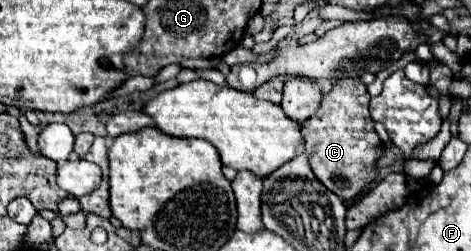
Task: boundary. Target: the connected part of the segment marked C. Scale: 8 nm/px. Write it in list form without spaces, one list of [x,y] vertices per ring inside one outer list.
[[[343,78],[325,94],[315,116],[305,120],[305,154],[319,182],[349,202],[357,198],[371,182],[377,180],[377,162],[385,154],[385,146],[375,132],[369,116],[369,92],[359,78]]]

